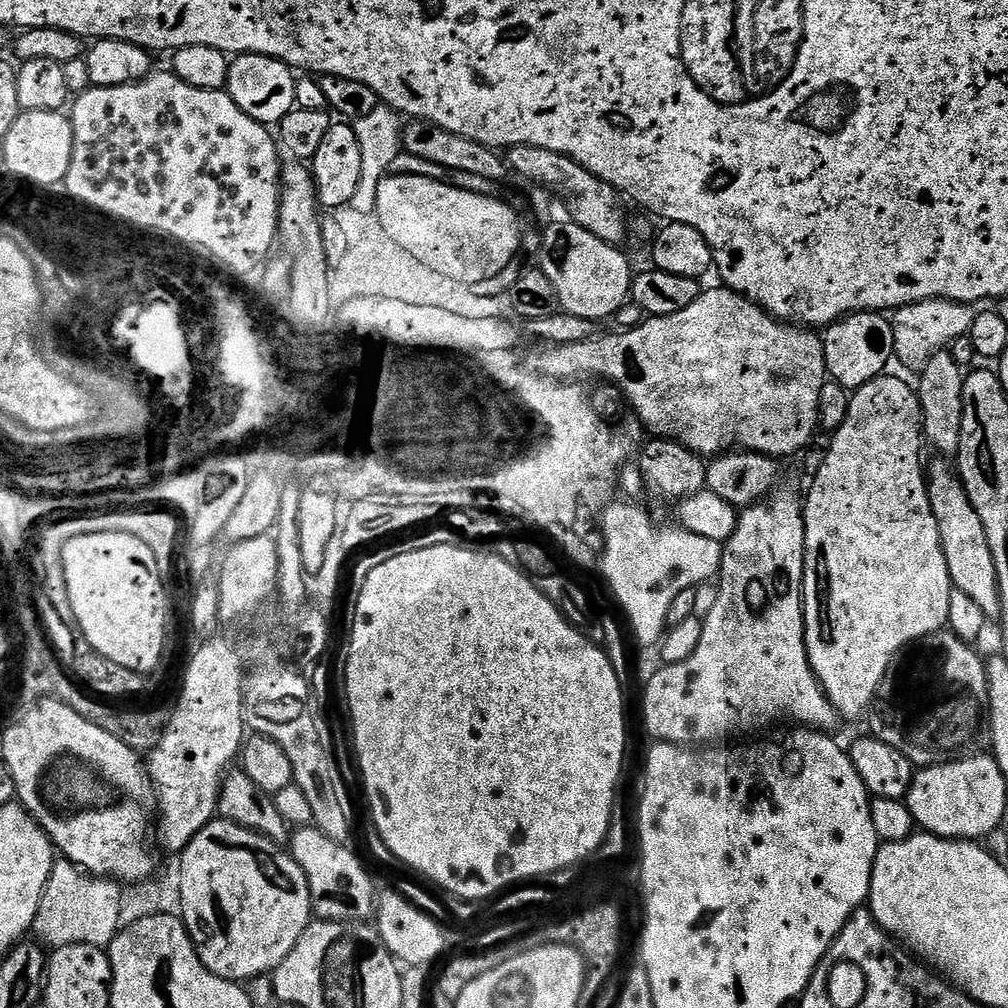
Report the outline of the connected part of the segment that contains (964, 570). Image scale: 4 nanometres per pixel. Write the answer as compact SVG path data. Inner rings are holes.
M936 458L927 469L926 479L930 506L938 522L938 534L952 586L975 601L988 618L996 618L1000 614L998 574L994 570L994 554L990 554L990 542L986 542L986 526L982 526L982 518L978 518L978 510L974 510L959 475L953 469L951 472L948 464L947 459Z

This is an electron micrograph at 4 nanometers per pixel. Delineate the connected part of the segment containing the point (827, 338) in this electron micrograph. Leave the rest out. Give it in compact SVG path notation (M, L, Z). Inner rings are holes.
M854 312L823 329L824 367L827 375L847 390L855 390L876 376L885 375L895 350L891 319L878 312Z

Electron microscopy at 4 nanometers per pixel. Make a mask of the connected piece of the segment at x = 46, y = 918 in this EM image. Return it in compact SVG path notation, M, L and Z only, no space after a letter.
M57 859L46 882L42 902L38 906L35 935L40 935L39 939L52 950L71 944L89 944L107 949L121 929L121 893L121 885L117 881L111 878L97 878L68 860Z

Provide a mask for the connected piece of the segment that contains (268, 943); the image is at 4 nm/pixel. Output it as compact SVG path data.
M223 818L210 821L205 828L198 830L198 834L194 834L191 842L184 847L184 851L179 857L179 860L178 869L181 876L182 898L181 917L184 925L188 928L188 933L192 935L192 940L196 944L196 949L204 965L214 974L218 974L222 978L237 982L249 982L256 976L271 973L288 957L290 950L294 950L298 938L302 938L302 934L314 919L312 899L310 898L310 890L308 889L308 879L304 871L298 866L296 859L293 858L291 851L285 850L281 845L269 840L265 836L261 836L257 832L243 828L242 825L236 824L234 821Z

